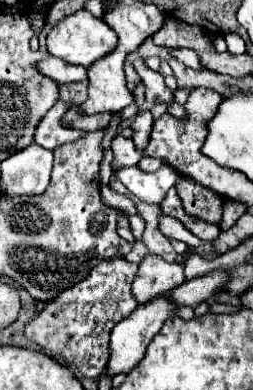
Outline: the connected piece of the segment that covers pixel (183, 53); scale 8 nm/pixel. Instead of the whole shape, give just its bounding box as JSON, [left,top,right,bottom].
[172,50,204,70]

